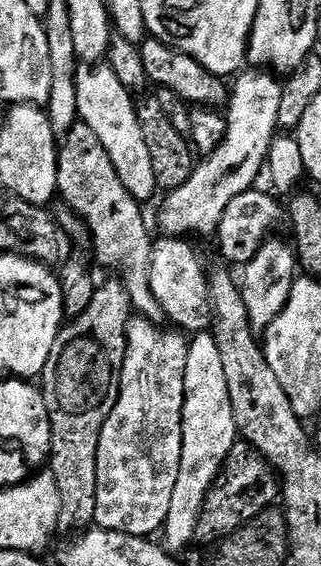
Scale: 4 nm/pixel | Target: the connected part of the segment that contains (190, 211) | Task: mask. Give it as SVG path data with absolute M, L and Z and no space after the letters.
M247 70L235 79L229 94L225 140L196 165L189 180L164 198L157 222L167 236L211 234L219 229L225 209L233 198L252 189L260 172L266 167L269 150L277 136L278 105L281 104L282 83L265 70Z

